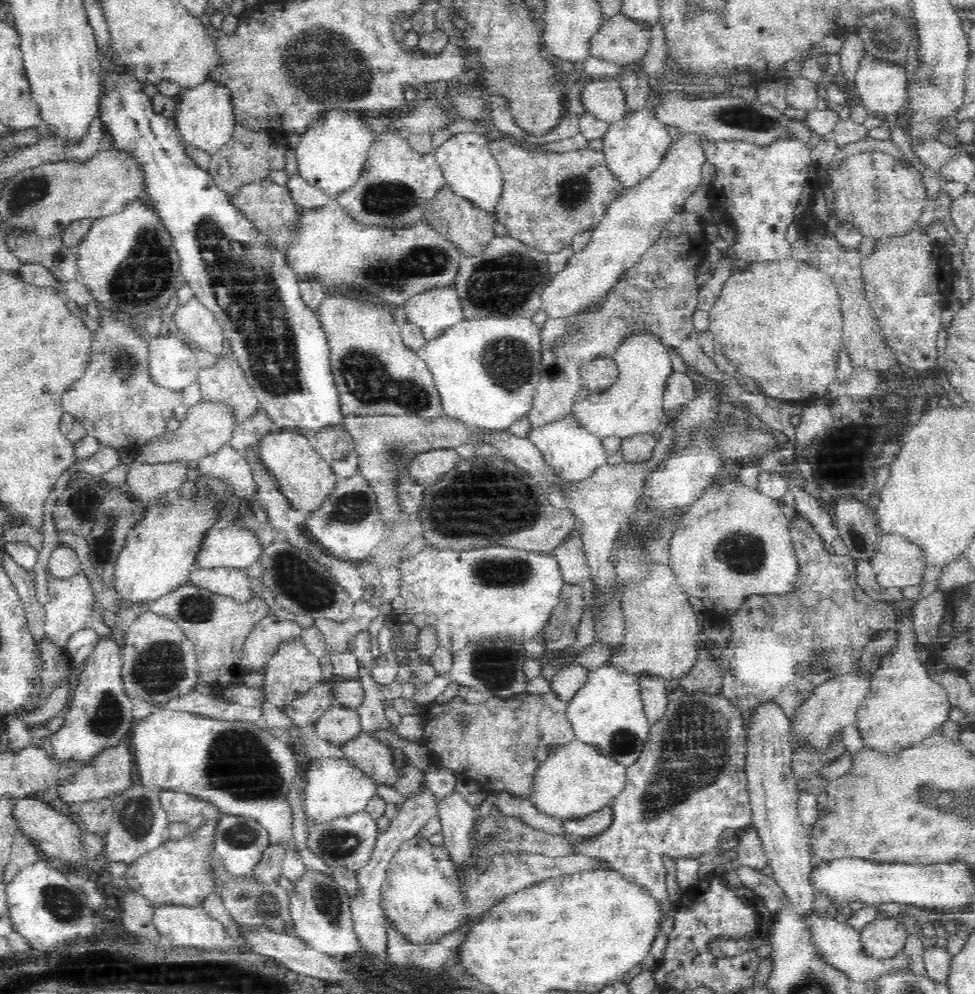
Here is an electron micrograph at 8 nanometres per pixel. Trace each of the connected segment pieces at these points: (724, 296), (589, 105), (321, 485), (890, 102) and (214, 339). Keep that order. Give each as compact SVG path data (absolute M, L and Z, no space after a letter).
M784 257L778 260L767 261L747 261L746 268L731 272L722 285L720 294L709 310L709 328L708 332L712 339L721 345L721 350L726 357L732 360L733 364L739 368L742 376L753 378L761 392L770 398L779 398L785 401L813 400L814 398L824 397L827 388L836 379L835 371L837 370L838 354L841 348L843 338L843 326L839 307L839 298L836 285L826 270L820 266L811 265L810 263L797 259L796 257Z
M616 76L592 80L582 92L584 108L596 117L612 122L628 113L627 97Z
M280 430L262 438L258 446L262 461L280 479L282 493L293 509L308 514L320 509L329 500L339 477L331 465L318 455L309 438L292 430Z
M866 54L853 82L866 108L886 115L898 111L905 103L907 78L904 63Z
M196 297L179 306L169 321L193 348L200 347L216 355L222 352L225 336L215 314L202 306Z

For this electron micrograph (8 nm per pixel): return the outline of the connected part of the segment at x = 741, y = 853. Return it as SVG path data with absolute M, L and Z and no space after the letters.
M750 826L739 838L737 858L733 861L734 868L740 865L750 866L756 874L767 874L769 860L761 842L757 828Z

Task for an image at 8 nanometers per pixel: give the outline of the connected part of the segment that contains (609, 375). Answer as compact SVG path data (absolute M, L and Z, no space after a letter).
M598 357L582 361L579 366L581 386L586 386L590 394L601 394L618 378L617 364L613 357Z

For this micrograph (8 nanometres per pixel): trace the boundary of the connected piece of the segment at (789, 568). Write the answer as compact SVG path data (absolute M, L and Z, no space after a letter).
M725 475L714 487L704 490L704 494L685 508L669 542L669 566L678 586L689 596L701 598L706 609L724 615L738 610L752 594L787 591L796 577L797 561L791 541L791 520L786 518L780 501L743 484L734 475Z

